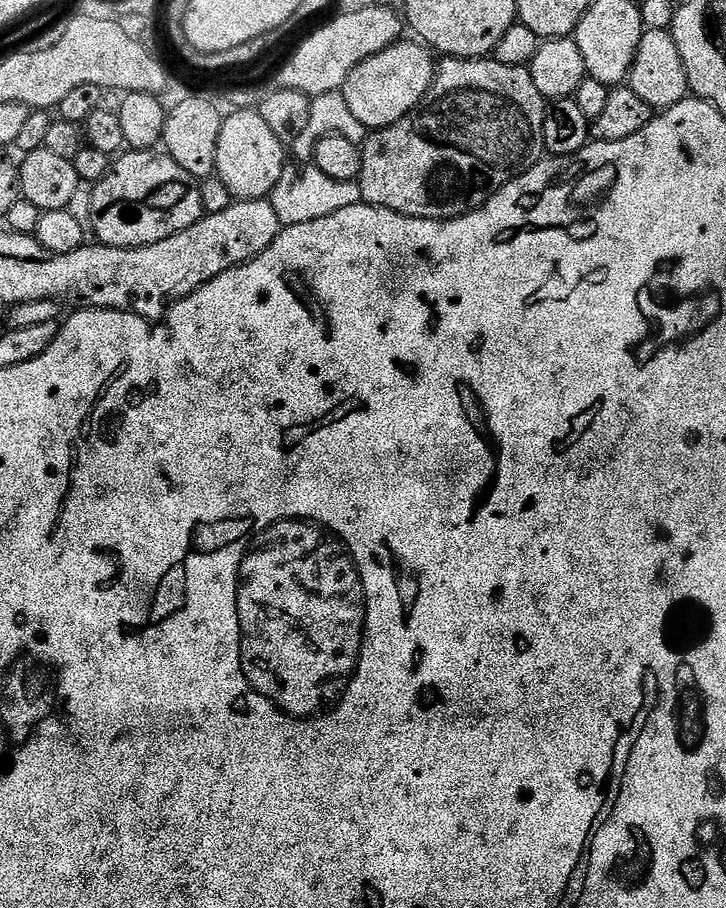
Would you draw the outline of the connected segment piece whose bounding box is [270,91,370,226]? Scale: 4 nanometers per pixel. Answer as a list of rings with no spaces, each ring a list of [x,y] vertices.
[[[343,91],[312,97],[310,123],[306,125],[306,130],[302,130],[302,138],[298,138],[290,145],[291,159],[293,156],[296,161],[293,164],[292,161],[285,163],[282,178],[278,186],[274,186],[270,197],[274,214],[278,214],[281,225],[314,222],[318,218],[326,218],[326,214],[334,214],[338,210],[346,210],[346,206],[361,203],[359,183],[350,180],[336,181],[328,177],[313,163],[313,156],[316,144],[328,136],[341,136],[352,144],[360,146],[369,135],[370,129],[362,126],[358,118],[354,118]]]

